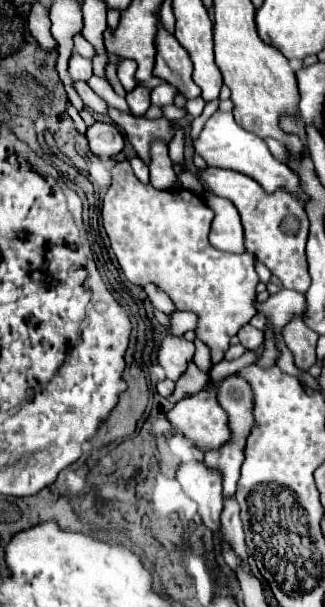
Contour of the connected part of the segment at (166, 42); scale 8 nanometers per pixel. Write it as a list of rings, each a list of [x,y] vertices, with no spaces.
[[[157,16],[155,46],[157,46],[157,56],[155,56],[153,76],[177,86],[185,98],[197,98],[201,90],[191,80],[191,72],[193,72],[191,58],[185,52],[185,48],[175,40],[175,36],[165,30],[159,16]]]

